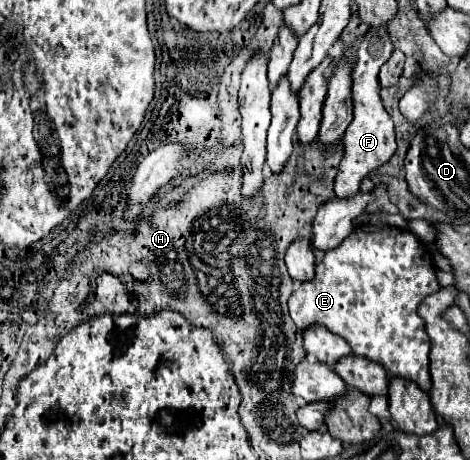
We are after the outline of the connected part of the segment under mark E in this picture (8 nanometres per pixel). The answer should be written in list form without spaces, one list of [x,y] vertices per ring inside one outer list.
[[[359,225],[345,237],[335,249],[325,251],[321,263],[317,263],[315,277],[311,281],[303,281],[295,285],[287,307],[289,315],[299,329],[305,329],[309,323],[325,325],[329,331],[341,335],[355,355],[363,355],[387,371],[413,379],[423,391],[431,389],[429,379],[429,349],[431,341],[425,333],[423,319],[417,315],[419,303],[439,291],[439,283],[435,279],[435,267],[429,251],[419,243],[419,239],[399,227],[369,227]]]

